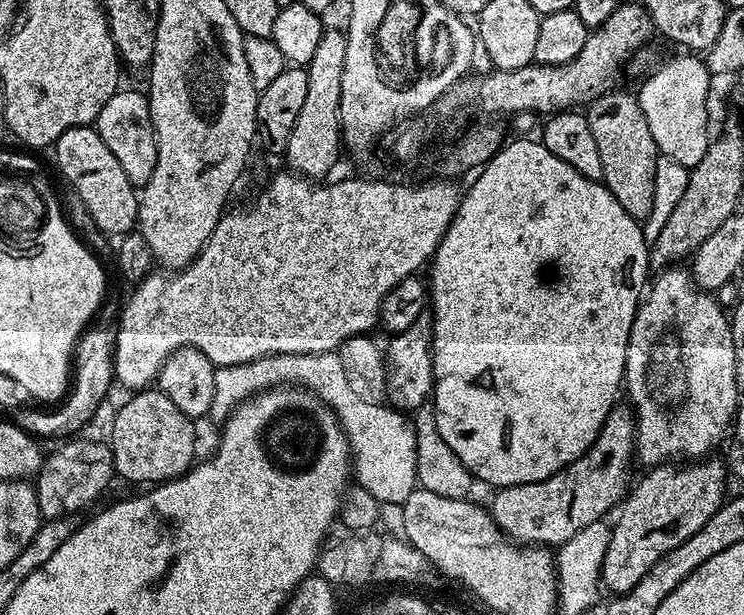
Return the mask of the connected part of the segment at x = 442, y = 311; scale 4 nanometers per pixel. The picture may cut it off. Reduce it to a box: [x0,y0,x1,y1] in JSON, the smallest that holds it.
[426,139,650,490]

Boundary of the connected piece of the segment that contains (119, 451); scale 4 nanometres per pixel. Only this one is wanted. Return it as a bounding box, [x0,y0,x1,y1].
[110,390,196,484]

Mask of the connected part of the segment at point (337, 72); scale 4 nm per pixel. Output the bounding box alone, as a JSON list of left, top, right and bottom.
[286,27,348,178]

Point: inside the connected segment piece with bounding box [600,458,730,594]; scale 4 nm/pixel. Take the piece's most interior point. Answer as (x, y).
(662, 510)

